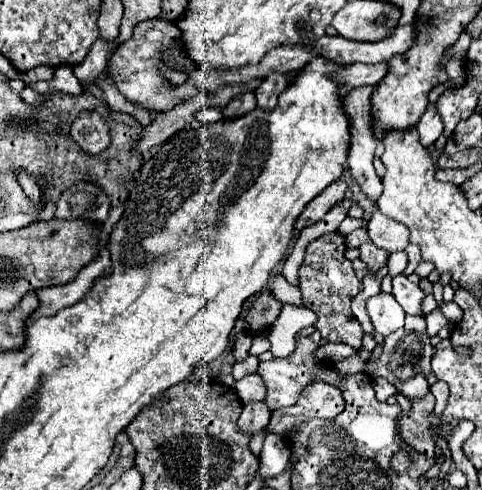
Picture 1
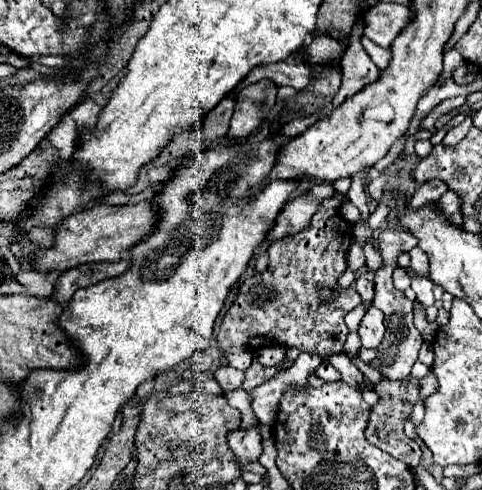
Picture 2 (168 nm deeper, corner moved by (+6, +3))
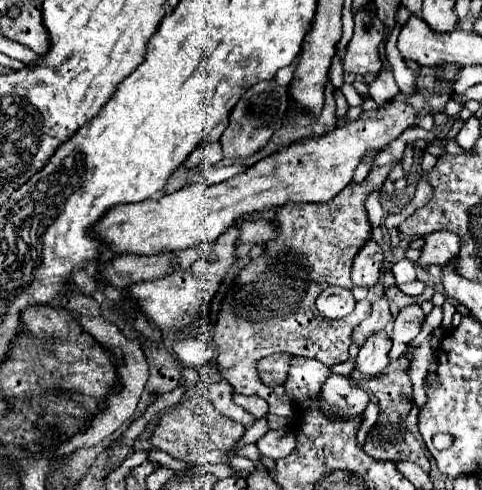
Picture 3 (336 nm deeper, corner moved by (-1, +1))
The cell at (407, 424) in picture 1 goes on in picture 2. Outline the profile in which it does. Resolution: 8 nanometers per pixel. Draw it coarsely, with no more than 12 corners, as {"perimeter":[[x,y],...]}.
{"perimeter":[[383,379],[365,437],[411,469],[421,449],[403,431],[419,381]]}

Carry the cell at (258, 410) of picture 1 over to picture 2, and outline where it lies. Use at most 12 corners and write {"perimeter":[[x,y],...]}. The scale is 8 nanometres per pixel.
{"perimeter":[[259,425],[231,429],[229,447],[241,465],[257,461],[261,447]]}

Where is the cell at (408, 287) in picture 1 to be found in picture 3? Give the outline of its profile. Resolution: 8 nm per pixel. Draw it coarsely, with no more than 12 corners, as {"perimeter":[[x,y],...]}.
{"perimeter":[[408,259],[392,267],[396,285],[416,279],[416,267]]}

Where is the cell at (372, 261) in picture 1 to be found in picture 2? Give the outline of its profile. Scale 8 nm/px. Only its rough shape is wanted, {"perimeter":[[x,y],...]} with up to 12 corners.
{"perimeter":[[373,273],[357,277],[355,289],[363,303],[373,301]]}

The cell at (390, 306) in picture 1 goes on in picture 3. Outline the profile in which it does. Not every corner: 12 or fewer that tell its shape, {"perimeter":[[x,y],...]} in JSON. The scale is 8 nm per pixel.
{"perimeter":[[386,331],[360,347],[356,369],[382,375],[390,365]]}

